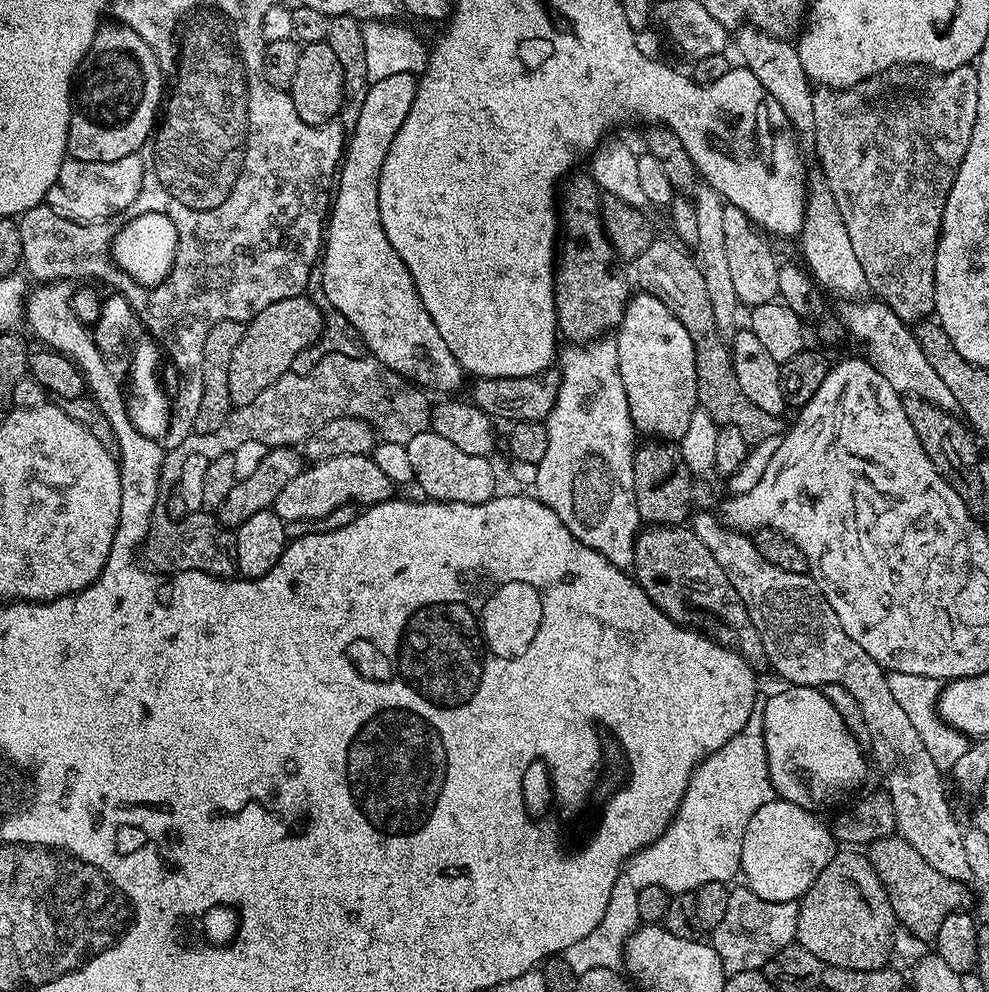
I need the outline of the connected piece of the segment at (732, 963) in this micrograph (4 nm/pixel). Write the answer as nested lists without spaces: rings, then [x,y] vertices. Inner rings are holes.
[[[747,886],[733,887],[728,894],[726,918],[719,926],[711,929],[710,943],[728,976],[739,972],[758,972],[765,968],[786,946],[794,943],[798,930],[797,901],[764,901]]]

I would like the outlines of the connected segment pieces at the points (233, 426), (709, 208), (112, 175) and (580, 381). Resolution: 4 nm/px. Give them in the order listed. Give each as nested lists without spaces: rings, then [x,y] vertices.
[[[330,354],[320,356],[317,361],[309,372],[299,376],[296,370],[289,370],[285,376],[266,386],[254,402],[246,402],[246,406],[241,408],[233,407],[226,422],[222,422],[214,434],[193,434],[185,438],[182,446],[165,451],[159,478],[161,498],[156,501],[149,516],[147,537],[142,545],[145,565],[161,574],[196,571],[216,579],[229,579],[235,575],[236,541],[231,529],[221,524],[213,513],[204,510],[187,513],[183,521],[170,519],[166,510],[164,497],[179,485],[182,462],[186,462],[190,454],[202,454],[213,460],[229,455],[238,450],[242,442],[251,440],[262,442],[269,448],[300,446],[315,428],[322,426],[322,422],[343,416],[362,418],[386,442],[398,442],[405,446],[410,438],[429,431],[433,405],[429,393],[405,376],[390,370],[390,366],[375,356]]]
[[[700,182],[694,189],[694,218],[698,218],[698,242],[694,246],[694,259],[702,270],[702,279],[706,281],[706,290],[710,293],[710,307],[714,309],[714,322],[718,322],[718,330],[731,338],[738,331],[736,311],[742,308],[738,294],[734,294],[734,281],[730,278],[730,265],[726,258],[726,242],[724,240],[723,215],[725,199],[719,196],[710,185]]]
[[[137,154],[118,158],[118,162],[78,162],[66,158],[58,170],[56,185],[48,191],[46,200],[63,216],[72,220],[83,222],[104,222],[107,216],[120,212],[123,208],[131,209],[135,205],[138,194],[142,190],[142,178],[144,177],[144,156]]]
[[[597,338],[587,344],[572,344],[565,352],[563,349],[558,356],[558,379],[560,385],[556,391],[556,401],[546,421],[550,442],[546,446],[542,462],[537,464],[535,495],[543,504],[550,506],[558,518],[562,518],[566,530],[570,530],[578,542],[598,550],[598,554],[602,554],[602,558],[614,566],[631,569],[636,533],[642,528],[634,498],[632,461],[638,433],[632,426],[626,386],[622,386],[615,339]]]

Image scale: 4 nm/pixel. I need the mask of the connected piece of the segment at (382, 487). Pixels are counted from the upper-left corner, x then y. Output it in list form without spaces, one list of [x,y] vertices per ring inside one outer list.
[[[371,455],[335,456],[321,464],[305,467],[297,476],[286,482],[282,494],[278,494],[274,510],[286,522],[290,520],[322,519],[343,504],[371,506],[394,496],[394,485],[373,462]]]

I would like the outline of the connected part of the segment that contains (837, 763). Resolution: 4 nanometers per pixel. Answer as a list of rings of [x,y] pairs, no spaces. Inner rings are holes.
[[[784,686],[781,692],[776,692],[768,701],[763,701],[762,707],[768,777],[779,799],[792,802],[795,806],[819,810],[818,808],[824,808],[863,786],[869,764],[865,749],[854,738],[854,734],[850,734],[846,722],[842,722],[842,714],[830,706],[821,689]]]

